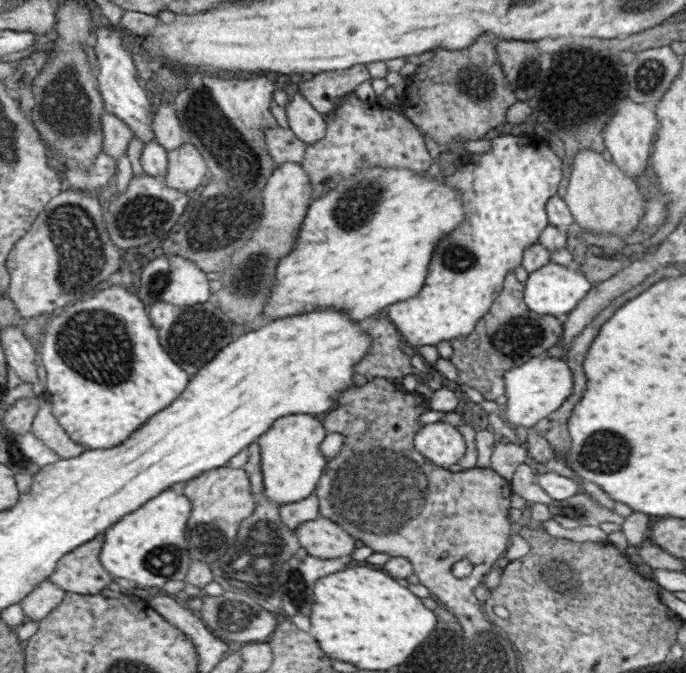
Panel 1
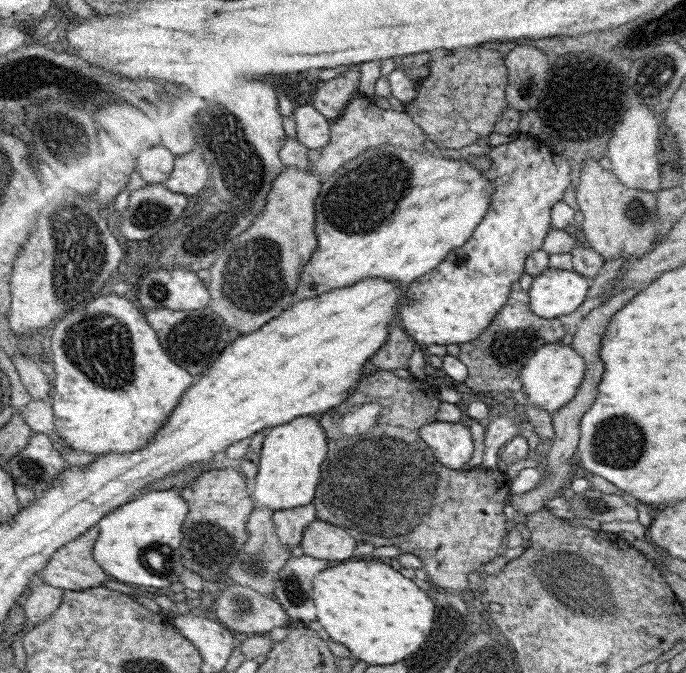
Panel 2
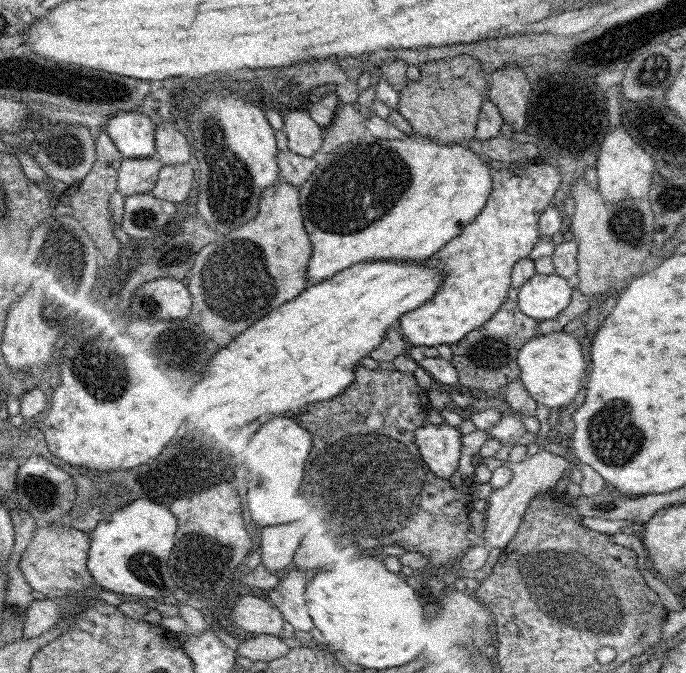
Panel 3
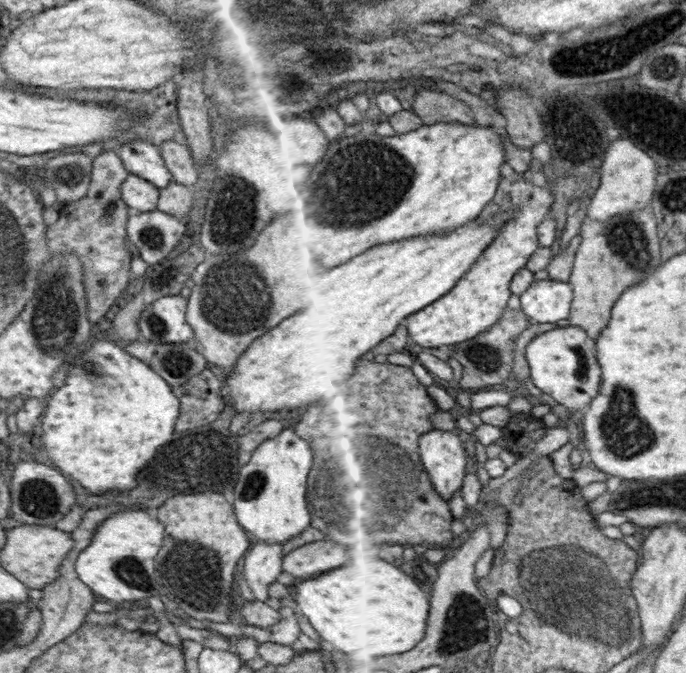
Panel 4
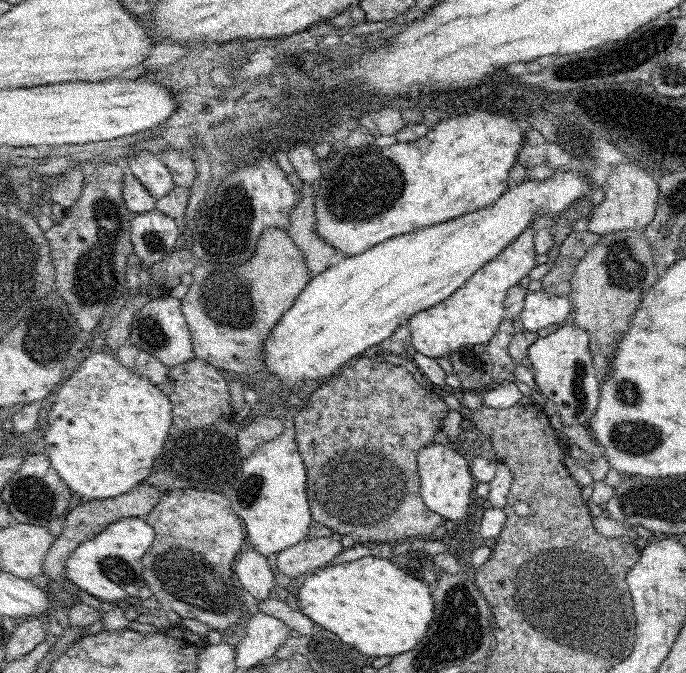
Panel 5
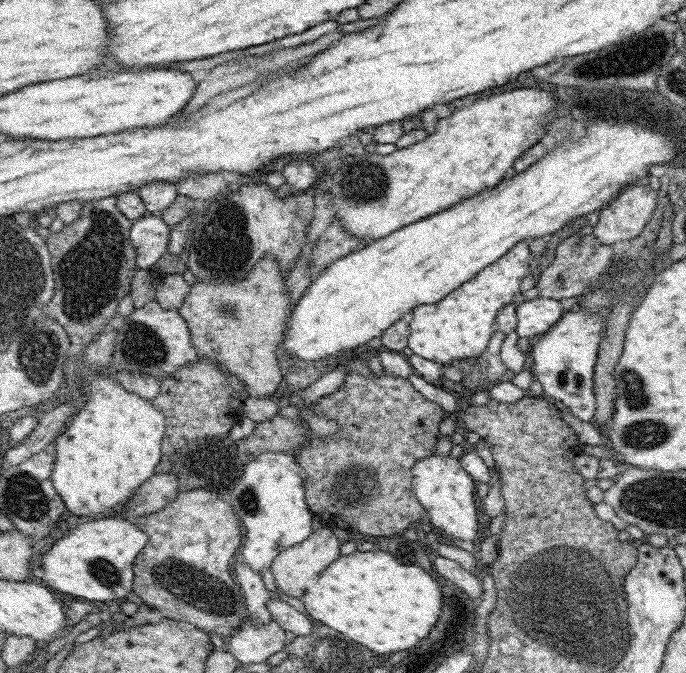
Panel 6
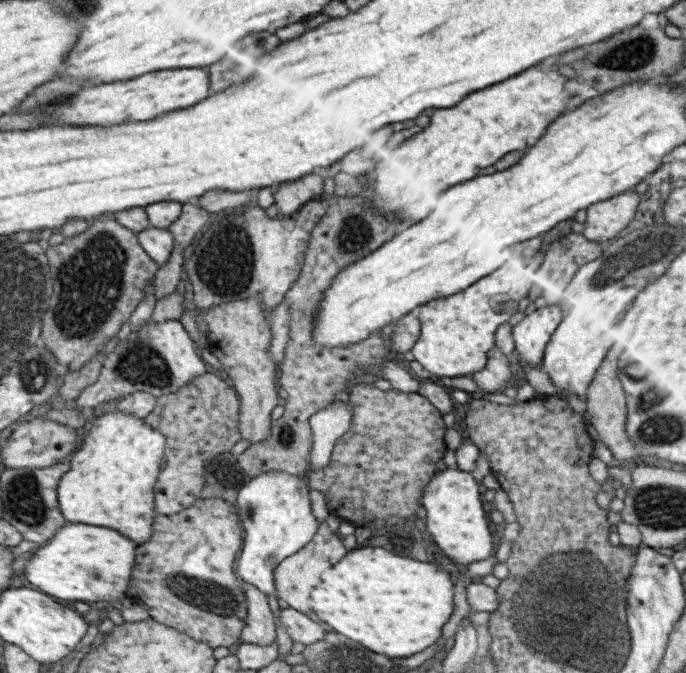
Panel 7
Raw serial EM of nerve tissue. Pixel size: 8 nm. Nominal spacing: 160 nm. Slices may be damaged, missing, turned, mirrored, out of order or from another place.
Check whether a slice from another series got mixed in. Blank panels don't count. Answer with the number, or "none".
none

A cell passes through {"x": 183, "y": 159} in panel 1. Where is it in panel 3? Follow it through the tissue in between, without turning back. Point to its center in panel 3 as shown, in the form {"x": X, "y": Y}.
{"x": 175, "y": 181}

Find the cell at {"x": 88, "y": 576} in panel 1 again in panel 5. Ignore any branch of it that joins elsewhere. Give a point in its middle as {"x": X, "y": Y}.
{"x": 22, "y": 549}

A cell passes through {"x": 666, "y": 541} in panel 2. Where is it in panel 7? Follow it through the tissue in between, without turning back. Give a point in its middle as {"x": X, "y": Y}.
{"x": 657, "y": 598}

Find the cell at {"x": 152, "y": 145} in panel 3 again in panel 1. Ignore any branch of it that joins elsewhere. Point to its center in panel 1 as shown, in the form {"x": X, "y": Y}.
{"x": 117, "y": 76}

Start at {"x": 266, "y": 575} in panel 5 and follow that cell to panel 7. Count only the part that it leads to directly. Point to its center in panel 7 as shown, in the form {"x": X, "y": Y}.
{"x": 259, "y": 630}

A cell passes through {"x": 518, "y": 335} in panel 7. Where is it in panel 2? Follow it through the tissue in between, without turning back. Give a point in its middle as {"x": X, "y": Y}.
{"x": 553, "y": 293}

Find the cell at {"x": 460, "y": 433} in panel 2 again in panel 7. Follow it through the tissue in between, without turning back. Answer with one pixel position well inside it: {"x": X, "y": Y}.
{"x": 452, "y": 513}

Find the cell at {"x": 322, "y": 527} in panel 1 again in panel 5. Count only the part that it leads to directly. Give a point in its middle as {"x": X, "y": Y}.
{"x": 309, "y": 555}

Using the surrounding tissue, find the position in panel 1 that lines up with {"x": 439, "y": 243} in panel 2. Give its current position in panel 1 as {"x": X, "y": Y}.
{"x": 433, "y": 247}

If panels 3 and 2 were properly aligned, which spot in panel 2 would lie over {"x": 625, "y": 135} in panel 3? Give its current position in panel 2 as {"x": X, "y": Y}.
{"x": 636, "y": 135}

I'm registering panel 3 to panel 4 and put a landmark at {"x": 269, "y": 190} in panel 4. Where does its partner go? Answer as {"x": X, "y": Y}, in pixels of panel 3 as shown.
{"x": 261, "y": 181}

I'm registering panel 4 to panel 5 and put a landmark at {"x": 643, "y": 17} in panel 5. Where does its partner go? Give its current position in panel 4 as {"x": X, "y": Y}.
{"x": 642, "y": 12}

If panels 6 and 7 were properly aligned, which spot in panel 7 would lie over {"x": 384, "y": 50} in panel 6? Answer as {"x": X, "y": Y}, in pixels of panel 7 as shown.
{"x": 378, "y": 45}

